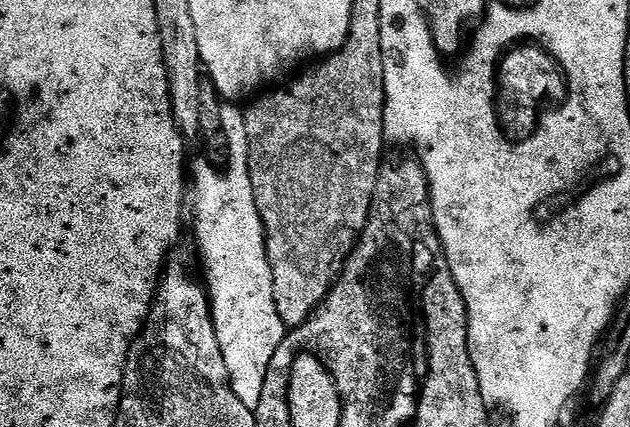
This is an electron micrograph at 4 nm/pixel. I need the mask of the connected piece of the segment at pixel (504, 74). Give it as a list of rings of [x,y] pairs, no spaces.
[[[536,46],[521,48],[524,48],[521,52],[513,51],[503,61],[498,76],[498,108],[503,123],[509,129],[522,128],[522,131],[528,132],[535,129],[549,106],[559,105],[563,101],[566,95],[566,77],[555,56]]]

